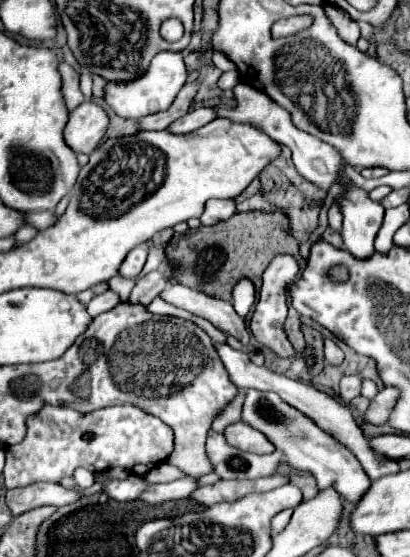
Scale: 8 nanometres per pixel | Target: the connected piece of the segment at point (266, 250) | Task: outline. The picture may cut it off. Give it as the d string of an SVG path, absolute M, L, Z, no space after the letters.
M241 212L215 226L201 226L185 234L175 234L165 252L175 260L179 280L185 286L221 300L231 300L233 286L241 278L250 278L255 284L257 301L261 274L269 262L279 254L295 254L299 258L297 242L283 230L285 224L287 220L281 212Z

